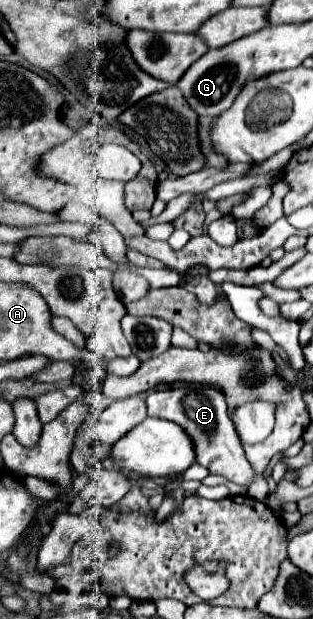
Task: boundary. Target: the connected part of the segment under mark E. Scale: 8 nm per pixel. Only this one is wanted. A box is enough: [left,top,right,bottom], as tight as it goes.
[146,385,270,501]

